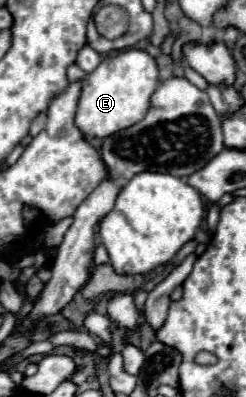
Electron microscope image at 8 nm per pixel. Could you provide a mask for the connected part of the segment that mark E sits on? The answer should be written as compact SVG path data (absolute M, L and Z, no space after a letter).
M126 49L118 55L106 57L82 83L82 95L78 101L74 123L88 139L104 139L112 133L128 129L144 119L156 85L158 67L146 51Z

